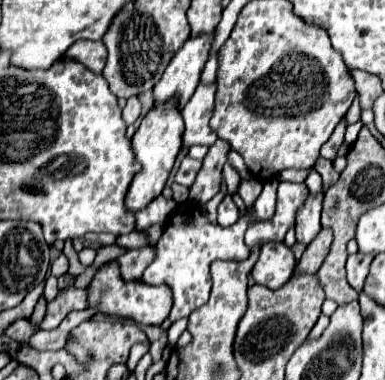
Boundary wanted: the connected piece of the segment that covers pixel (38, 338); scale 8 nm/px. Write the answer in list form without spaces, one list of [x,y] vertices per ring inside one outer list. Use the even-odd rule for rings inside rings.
[[[89,308],[83,311],[68,313],[61,324],[50,331],[41,330],[36,332],[29,341],[29,345],[36,350],[56,351],[66,346],[66,337],[72,328],[81,322],[90,319],[98,310]]]

